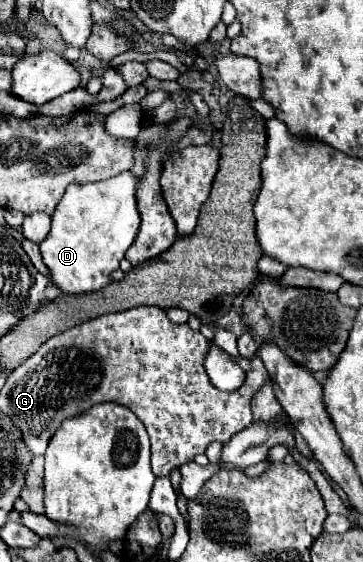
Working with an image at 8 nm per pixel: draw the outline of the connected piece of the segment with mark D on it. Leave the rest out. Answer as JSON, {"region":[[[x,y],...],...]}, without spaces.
{"region":[[[124,171],[96,183],[70,185],[52,215],[52,229],[40,243],[40,255],[50,271],[50,281],[62,293],[88,293],[106,287],[124,253],[134,243],[140,215],[136,209],[138,177]]]}

